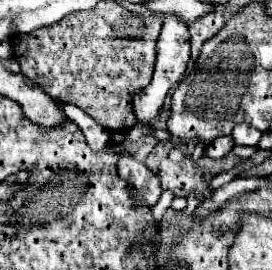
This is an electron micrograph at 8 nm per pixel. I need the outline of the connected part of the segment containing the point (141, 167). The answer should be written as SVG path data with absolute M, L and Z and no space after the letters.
M120 157L118 175L132 187L134 207L156 205L156 201L160 199L162 187L156 173L152 173L144 163L132 157Z

